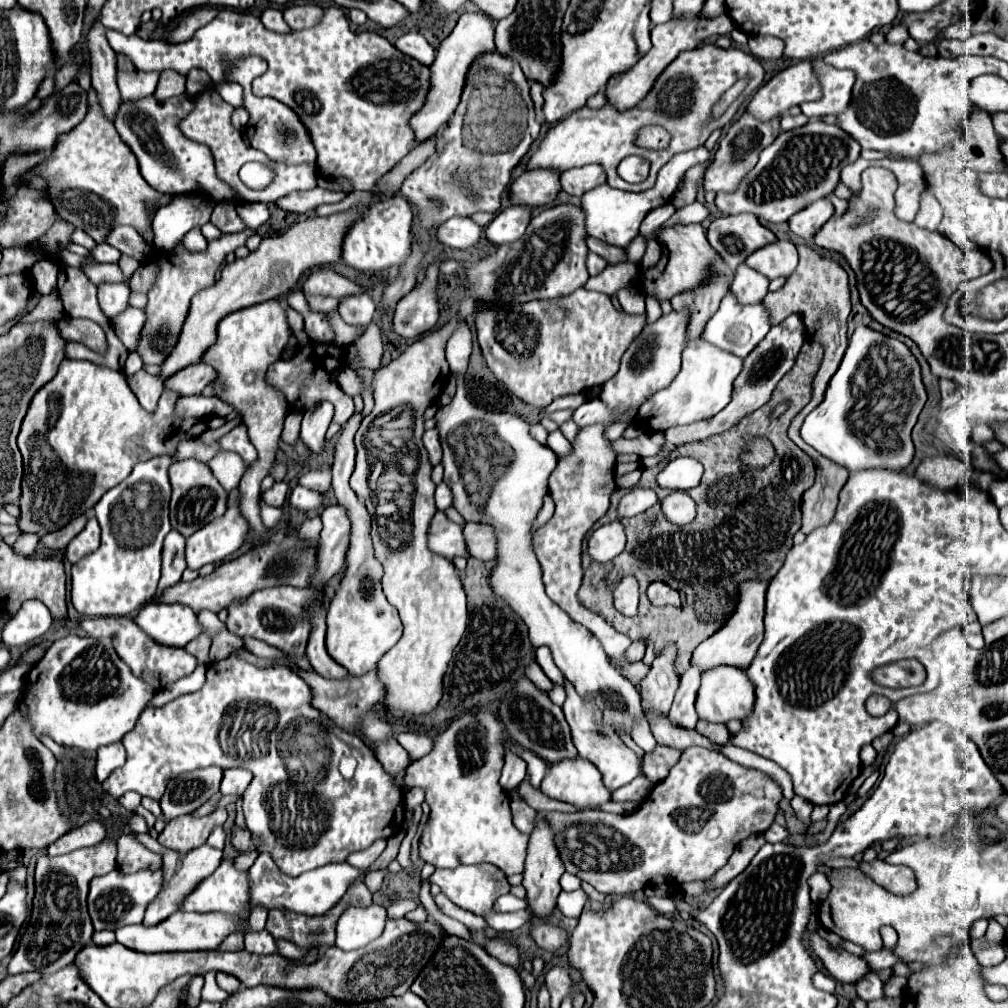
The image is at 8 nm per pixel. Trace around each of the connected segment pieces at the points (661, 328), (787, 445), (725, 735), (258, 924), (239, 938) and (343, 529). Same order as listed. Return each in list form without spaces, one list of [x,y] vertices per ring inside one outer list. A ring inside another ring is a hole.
[[[671,310],[663,314],[657,322],[645,324],[641,334],[631,342],[621,358],[619,372],[603,384],[601,400],[613,410],[615,420],[619,420],[625,408],[643,404],[657,390],[663,390],[671,384],[681,368],[681,352],[689,342],[689,310]]]
[[[805,342],[795,360],[795,366],[777,384],[771,400],[765,406],[761,406],[733,430],[711,436],[703,442],[683,444],[681,448],[675,448],[669,458],[657,468],[643,470],[637,486],[653,488],[659,500],[663,500],[671,490],[657,486],[655,478],[669,460],[673,460],[675,456],[691,456],[705,466],[701,484],[687,490],[687,494],[697,504],[697,516],[693,522],[675,526],[665,520],[663,512],[655,504],[639,516],[619,520],[627,534],[627,546],[621,556],[613,558],[609,564],[595,562],[583,546],[583,582],[577,592],[579,602],[591,612],[599,614],[617,632],[629,636],[633,642],[643,640],[645,644],[653,644],[655,656],[661,654],[667,644],[675,644],[677,676],[683,676],[689,668],[693,650],[703,640],[713,636],[727,618],[731,618],[739,598],[737,586],[745,580],[759,578],[755,574],[755,568],[759,564],[771,566],[769,572],[761,576],[771,580],[783,566],[785,556],[793,546],[793,536],[801,528],[801,496],[813,484],[815,466],[809,456],[789,440],[787,428],[799,414],[799,410],[811,400],[811,380],[815,378],[821,360],[823,348],[815,342]],[[783,400],[789,400],[791,408],[777,420],[769,418],[771,410]],[[753,436],[769,436],[769,440],[773,440],[773,446],[777,448],[777,460],[773,460],[769,468],[763,468],[759,476],[753,476],[753,472],[749,472],[749,468],[745,468],[741,460],[737,460],[741,448]],[[627,574],[637,578],[641,590],[637,618],[627,618],[613,606],[613,590]],[[655,580],[661,580],[681,592],[685,598],[685,606],[655,608],[651,602],[647,602],[645,590]]]
[[[699,722],[695,728],[701,736],[709,738],[715,744],[727,744],[729,742],[729,730],[725,724],[709,724],[709,722]]]
[[[257,906],[253,912],[251,912],[251,918],[249,918],[249,924],[251,924],[251,930],[263,930],[265,928],[265,920],[267,920],[267,910]]]
[[[241,932],[229,934],[229,936],[219,944],[219,950],[243,950],[243,934],[241,934]]]
[[[333,504],[323,510],[323,530],[317,558],[317,574],[313,576],[313,586],[323,588],[329,578],[333,578],[345,564],[349,550],[351,520],[343,506]]]

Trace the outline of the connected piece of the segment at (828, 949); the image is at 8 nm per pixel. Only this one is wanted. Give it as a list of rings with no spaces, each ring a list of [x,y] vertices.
[[[813,932],[809,936],[809,946],[819,956],[819,960],[823,962],[823,966],[831,974],[831,978],[835,978],[837,982],[853,984],[865,972],[869,972],[869,966],[865,964],[863,958],[853,956],[853,954],[849,954],[845,950],[839,950],[839,948],[829,946],[829,942],[823,940],[817,932]]]

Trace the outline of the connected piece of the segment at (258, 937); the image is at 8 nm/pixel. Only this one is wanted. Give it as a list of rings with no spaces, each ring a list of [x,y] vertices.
[[[243,922],[243,934],[245,934],[245,950],[253,954],[277,954],[277,944],[269,932],[249,932],[249,924]]]

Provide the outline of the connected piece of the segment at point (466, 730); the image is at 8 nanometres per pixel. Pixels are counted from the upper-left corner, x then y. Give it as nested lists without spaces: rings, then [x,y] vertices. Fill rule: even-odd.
[[[479,710],[467,712],[461,718],[453,720],[449,728],[435,738],[435,748],[421,760],[415,760],[407,768],[405,784],[409,788],[423,786],[425,800],[431,806],[431,814],[427,824],[423,826],[423,834],[419,840],[419,856],[423,862],[433,864],[435,868],[457,868],[459,864],[493,864],[501,868],[507,876],[521,874],[525,862],[525,850],[529,836],[521,834],[511,822],[509,810],[509,794],[499,786],[499,776],[503,768],[503,744],[505,744],[505,730],[495,714]]]

